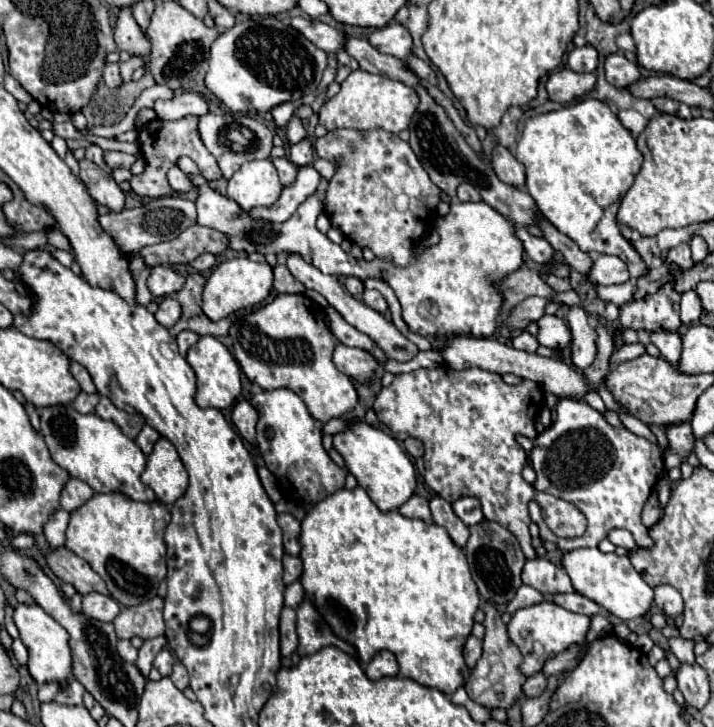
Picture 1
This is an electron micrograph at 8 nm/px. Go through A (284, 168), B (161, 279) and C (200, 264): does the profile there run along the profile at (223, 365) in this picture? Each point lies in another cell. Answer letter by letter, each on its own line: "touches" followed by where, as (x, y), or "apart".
A: apart
B: apart
C: apart

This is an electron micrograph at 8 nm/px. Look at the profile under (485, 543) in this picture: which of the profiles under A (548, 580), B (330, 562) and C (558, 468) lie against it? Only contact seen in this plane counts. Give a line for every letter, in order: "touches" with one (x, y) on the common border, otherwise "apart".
A: touches (522, 571)
B: touches (470, 573)
C: apart

